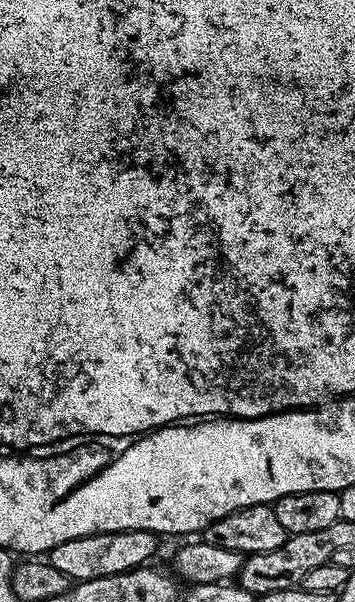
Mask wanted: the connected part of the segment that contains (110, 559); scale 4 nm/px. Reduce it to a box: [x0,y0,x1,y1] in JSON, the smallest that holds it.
[48,530,159,582]

